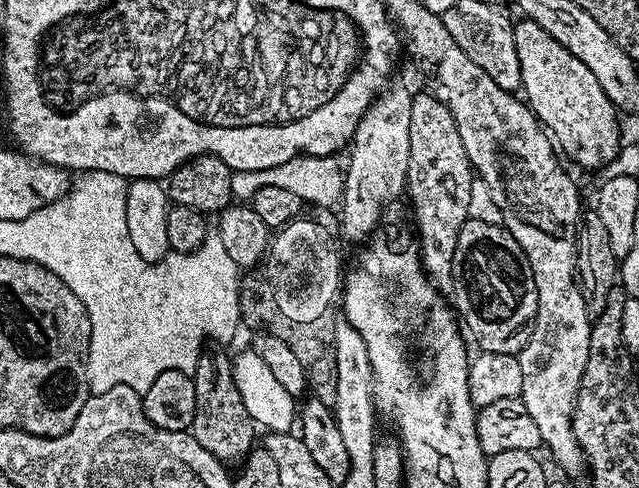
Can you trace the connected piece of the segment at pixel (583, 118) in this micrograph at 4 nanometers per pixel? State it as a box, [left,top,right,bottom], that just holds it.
[513,18,619,170]

